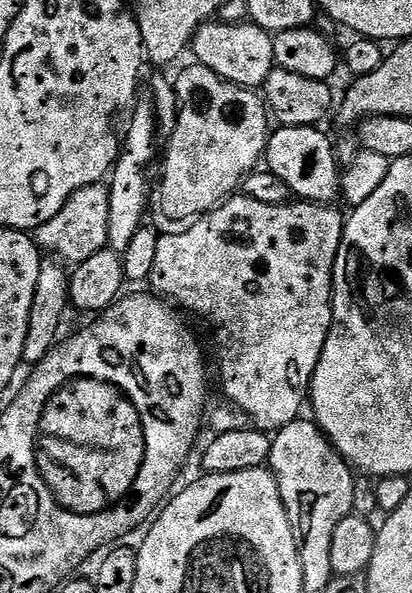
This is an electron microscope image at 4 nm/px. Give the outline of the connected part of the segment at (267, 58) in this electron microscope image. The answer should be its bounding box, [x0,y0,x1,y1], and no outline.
[190,21,274,89]

